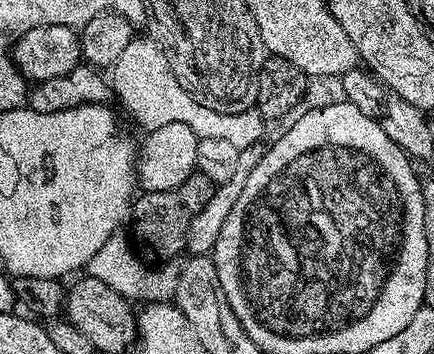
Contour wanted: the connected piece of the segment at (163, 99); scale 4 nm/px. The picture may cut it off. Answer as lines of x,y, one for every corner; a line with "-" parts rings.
143,36
132,37
124,53
111,67
112,93
120,98
132,118
148,132
165,126
166,123
178,122
189,126
200,139
218,138
230,142
238,148
248,148
258,144
264,138
266,117
259,112
238,112
235,115
222,115
219,111
202,106
194,96
180,84
173,74
166,48
156,38

